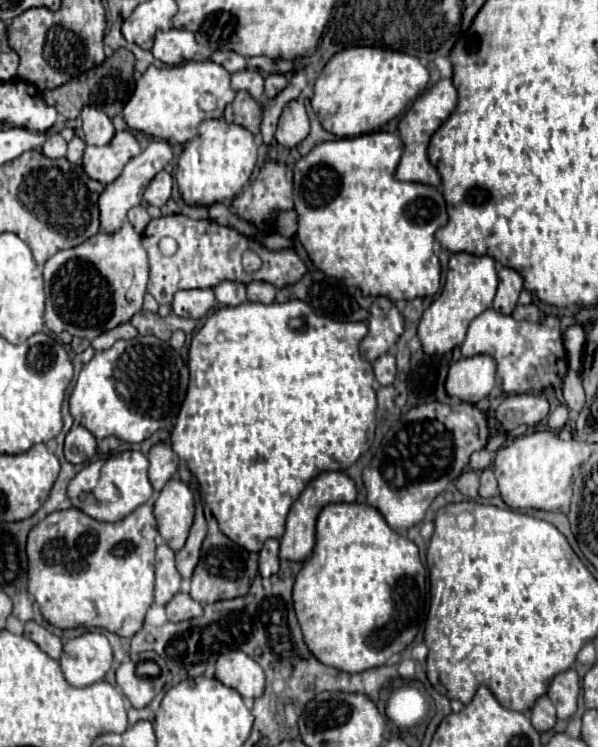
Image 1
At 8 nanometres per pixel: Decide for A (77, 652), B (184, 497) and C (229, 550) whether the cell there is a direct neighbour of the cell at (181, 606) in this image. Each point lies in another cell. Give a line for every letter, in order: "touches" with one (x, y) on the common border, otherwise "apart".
A: apart
B: apart
C: touches (194, 598)

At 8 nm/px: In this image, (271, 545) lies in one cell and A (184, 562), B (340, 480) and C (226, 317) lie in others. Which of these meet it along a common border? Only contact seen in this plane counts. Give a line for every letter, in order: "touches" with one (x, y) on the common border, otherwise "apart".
A: apart
B: touches (278, 551)
C: touches (266, 540)

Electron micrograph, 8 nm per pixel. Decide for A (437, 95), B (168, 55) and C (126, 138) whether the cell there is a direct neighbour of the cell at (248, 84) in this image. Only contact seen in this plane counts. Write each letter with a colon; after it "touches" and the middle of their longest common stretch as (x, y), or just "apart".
A: apart
B: apart
C: apart

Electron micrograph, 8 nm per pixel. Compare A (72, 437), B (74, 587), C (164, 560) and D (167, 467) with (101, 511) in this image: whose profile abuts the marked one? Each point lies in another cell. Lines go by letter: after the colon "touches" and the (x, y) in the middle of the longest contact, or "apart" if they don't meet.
A: touches (89, 460)
B: touches (107, 521)
C: apart
D: touches (148, 475)

